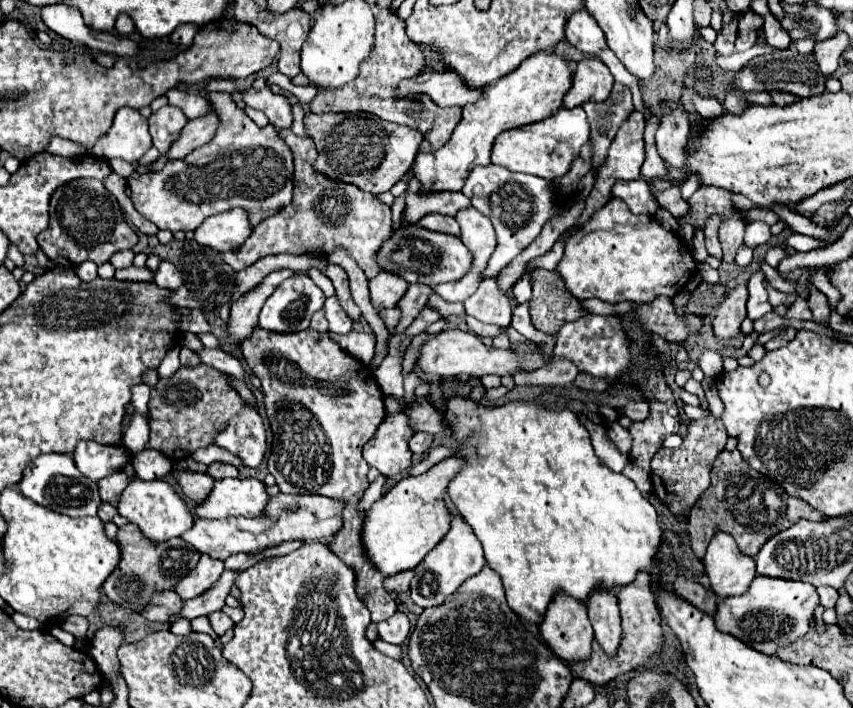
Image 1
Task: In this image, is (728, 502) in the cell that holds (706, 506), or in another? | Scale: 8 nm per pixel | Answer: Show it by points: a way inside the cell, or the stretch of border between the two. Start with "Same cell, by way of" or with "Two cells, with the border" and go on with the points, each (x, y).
Same cell, by way of (717, 504)

